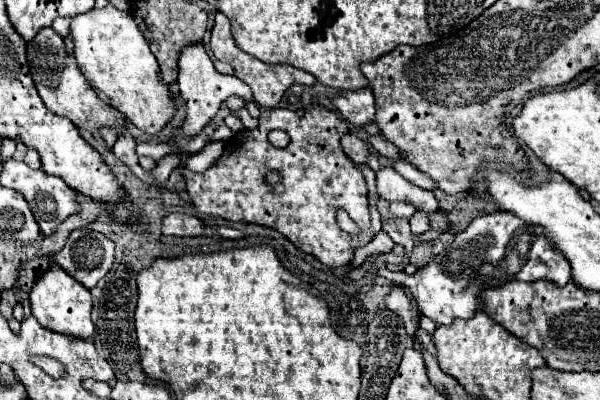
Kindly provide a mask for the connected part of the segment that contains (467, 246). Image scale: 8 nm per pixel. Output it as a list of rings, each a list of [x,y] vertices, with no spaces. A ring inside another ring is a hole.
[[[495,212],[475,218],[431,264],[413,276],[391,272],[389,280],[397,280],[411,290],[423,316],[437,324],[451,324],[455,318],[471,318],[481,308],[481,292],[511,280],[533,282],[551,280],[565,286],[571,280],[571,264],[561,252],[551,248],[541,228],[523,224],[511,212]]]

